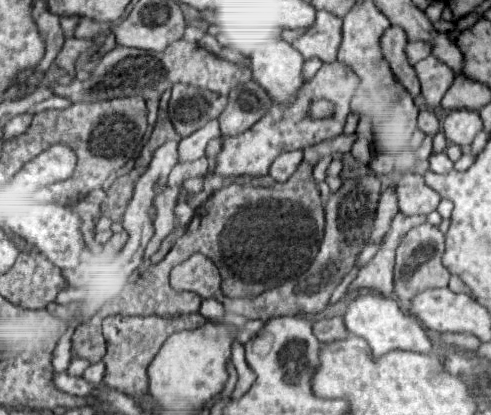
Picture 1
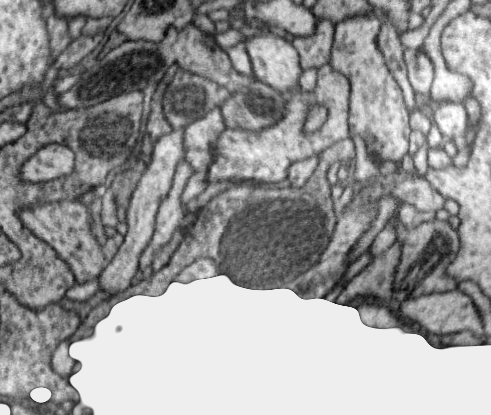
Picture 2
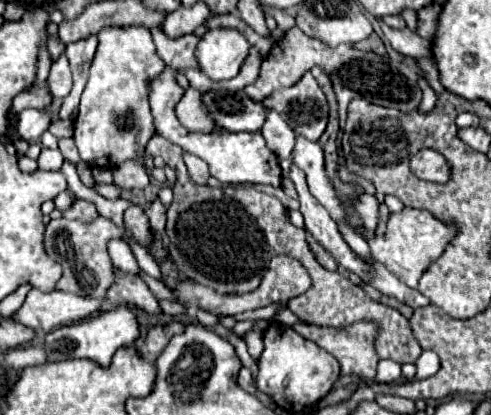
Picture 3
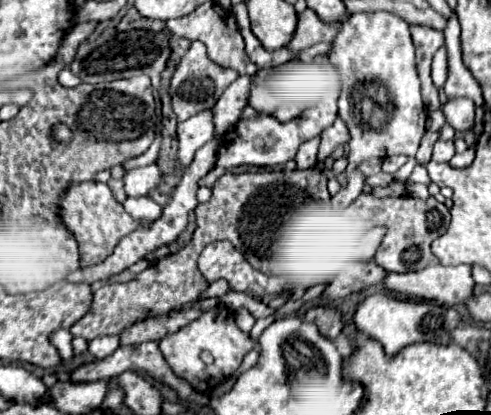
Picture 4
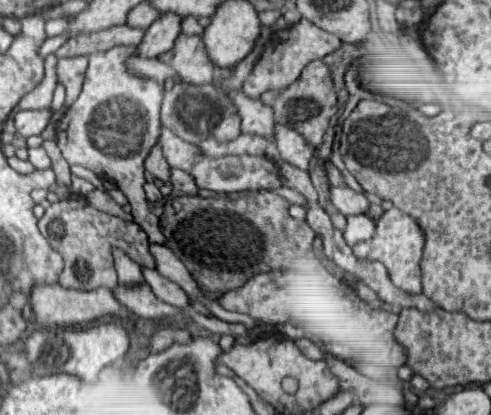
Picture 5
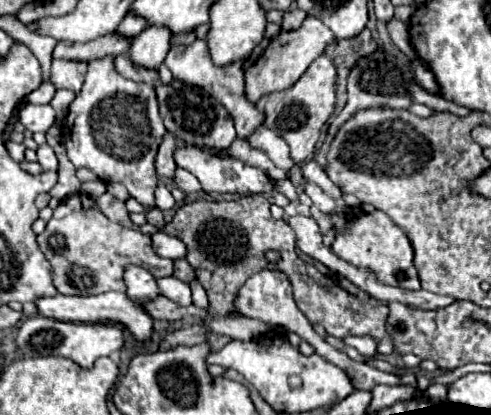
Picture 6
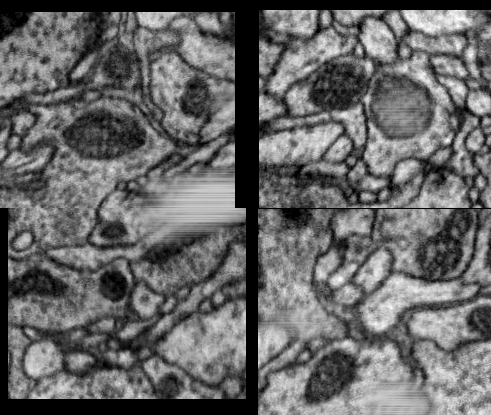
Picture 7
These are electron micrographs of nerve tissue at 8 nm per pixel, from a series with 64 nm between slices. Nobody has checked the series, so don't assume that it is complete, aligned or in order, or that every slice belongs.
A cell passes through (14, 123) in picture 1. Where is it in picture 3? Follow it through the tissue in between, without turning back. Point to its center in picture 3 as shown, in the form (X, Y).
(477, 139)

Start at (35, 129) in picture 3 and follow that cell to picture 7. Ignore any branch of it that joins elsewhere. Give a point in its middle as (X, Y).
(479, 102)

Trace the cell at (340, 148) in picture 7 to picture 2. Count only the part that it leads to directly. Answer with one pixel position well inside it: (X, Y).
(299, 172)

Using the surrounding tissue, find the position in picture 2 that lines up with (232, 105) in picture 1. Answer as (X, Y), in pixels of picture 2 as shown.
(235, 100)

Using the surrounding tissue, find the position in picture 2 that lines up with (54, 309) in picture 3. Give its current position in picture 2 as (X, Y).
(437, 311)

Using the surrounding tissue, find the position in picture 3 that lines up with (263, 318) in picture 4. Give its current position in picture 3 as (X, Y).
(231, 336)

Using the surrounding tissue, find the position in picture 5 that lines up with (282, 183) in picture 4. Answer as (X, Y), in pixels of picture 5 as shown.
(213, 207)

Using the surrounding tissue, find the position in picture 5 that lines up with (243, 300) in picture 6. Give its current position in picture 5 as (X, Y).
(242, 302)

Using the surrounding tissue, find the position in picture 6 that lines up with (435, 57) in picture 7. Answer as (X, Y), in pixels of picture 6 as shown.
(79, 69)

